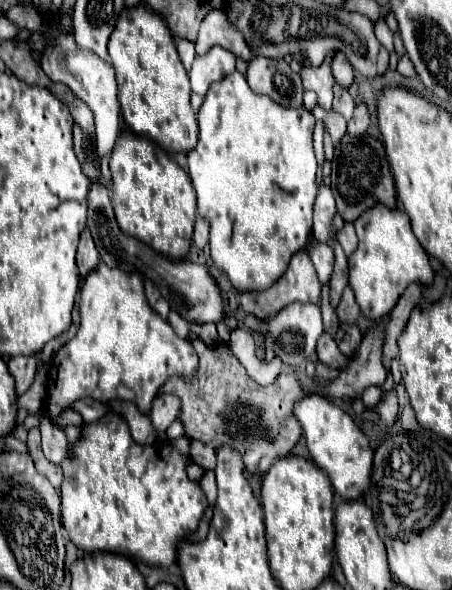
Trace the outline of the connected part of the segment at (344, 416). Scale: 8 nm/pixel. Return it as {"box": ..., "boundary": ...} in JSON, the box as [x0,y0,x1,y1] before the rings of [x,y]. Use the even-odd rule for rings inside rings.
{"box":[294,393,374,501],"boundary":[[[318,393],[304,395],[294,405],[294,417],[304,429],[304,437],[306,437],[312,461],[316,463],[316,467],[320,467],[328,475],[334,491],[342,499],[350,499],[350,501],[360,497],[370,483],[374,451],[368,445],[368,437],[356,427],[352,417]]]}

